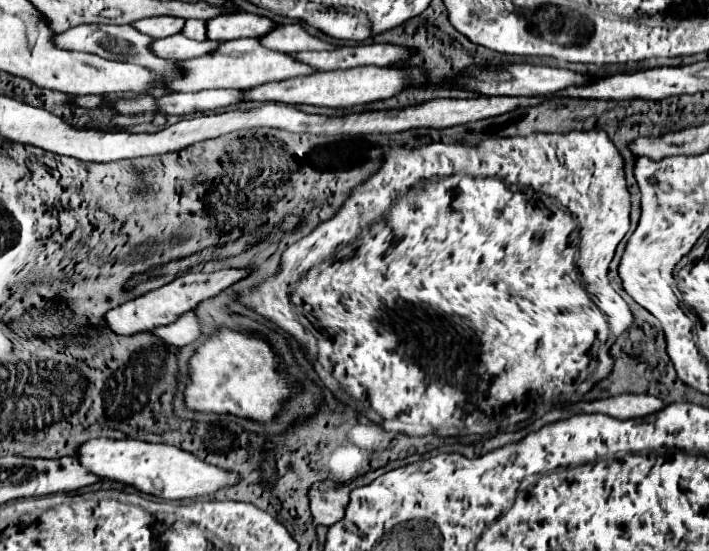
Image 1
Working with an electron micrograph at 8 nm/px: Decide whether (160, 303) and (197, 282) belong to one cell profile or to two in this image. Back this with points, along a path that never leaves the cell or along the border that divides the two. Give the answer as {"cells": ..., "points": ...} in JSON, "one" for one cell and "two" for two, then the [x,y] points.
{"cells":"one","points":[[164,303]]}

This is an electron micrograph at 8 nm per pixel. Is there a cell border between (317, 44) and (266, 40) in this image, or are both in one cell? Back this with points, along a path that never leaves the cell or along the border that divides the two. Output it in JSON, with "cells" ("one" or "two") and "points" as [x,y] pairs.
{"cells":"one","points":[[292,44]]}

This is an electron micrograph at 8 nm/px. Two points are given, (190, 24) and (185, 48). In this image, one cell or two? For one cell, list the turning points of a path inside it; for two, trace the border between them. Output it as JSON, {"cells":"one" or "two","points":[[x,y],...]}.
{"cells":"two","points":[[181,32],[185,37],[191,38],[195,41],[206,41],[208,38]]}

